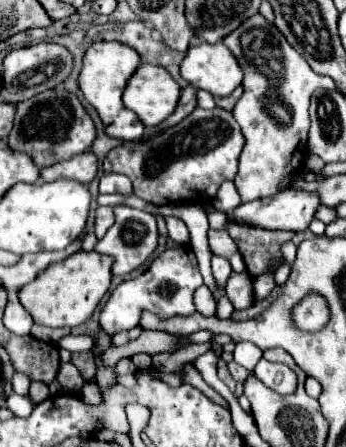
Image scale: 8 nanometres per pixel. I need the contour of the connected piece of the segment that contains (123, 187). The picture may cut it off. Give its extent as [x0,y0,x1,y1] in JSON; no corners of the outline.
[99,173,131,195]

